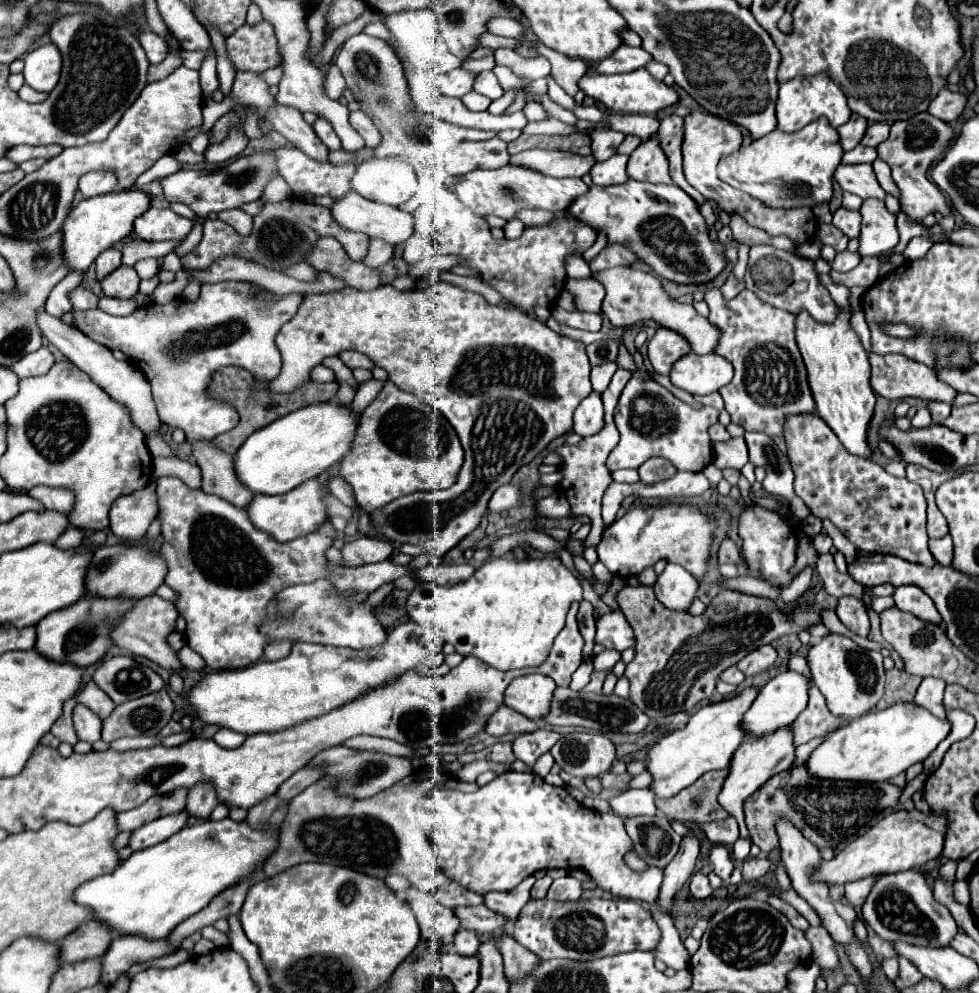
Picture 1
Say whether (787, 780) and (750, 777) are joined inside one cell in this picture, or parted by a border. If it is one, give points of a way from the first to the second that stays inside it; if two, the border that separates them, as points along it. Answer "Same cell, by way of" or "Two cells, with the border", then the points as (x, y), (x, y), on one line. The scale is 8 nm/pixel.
Two cells, with the border (744, 816), (744, 803), (748, 800), (748, 797), (751, 797), (774, 775), (782, 773), (782, 771), (788, 771), (793, 766)

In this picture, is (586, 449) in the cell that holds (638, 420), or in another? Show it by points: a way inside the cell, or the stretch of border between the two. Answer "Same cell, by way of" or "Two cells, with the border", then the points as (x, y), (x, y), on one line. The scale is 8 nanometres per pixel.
Two cells, with the border (612, 472), (608, 469), (606, 461), (612, 449), (620, 441), (620, 432), (616, 429), (616, 423), (614, 423), (614, 411), (620, 395), (633, 375)

